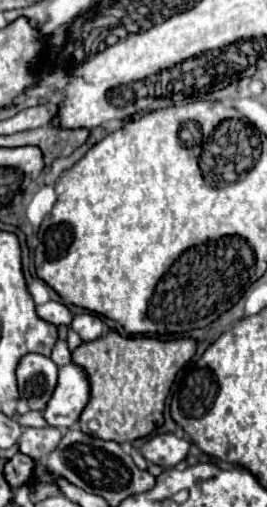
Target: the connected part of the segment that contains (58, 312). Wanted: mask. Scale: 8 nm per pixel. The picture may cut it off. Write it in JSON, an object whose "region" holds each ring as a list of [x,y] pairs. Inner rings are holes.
{"region":[[[47,302],[47,304],[43,304],[43,306],[37,306],[37,314],[43,318],[43,320],[47,320],[47,322],[51,322],[51,324],[71,324],[71,320],[73,320],[73,314],[71,314],[71,310],[65,306],[65,304],[61,304],[61,302]]]}

